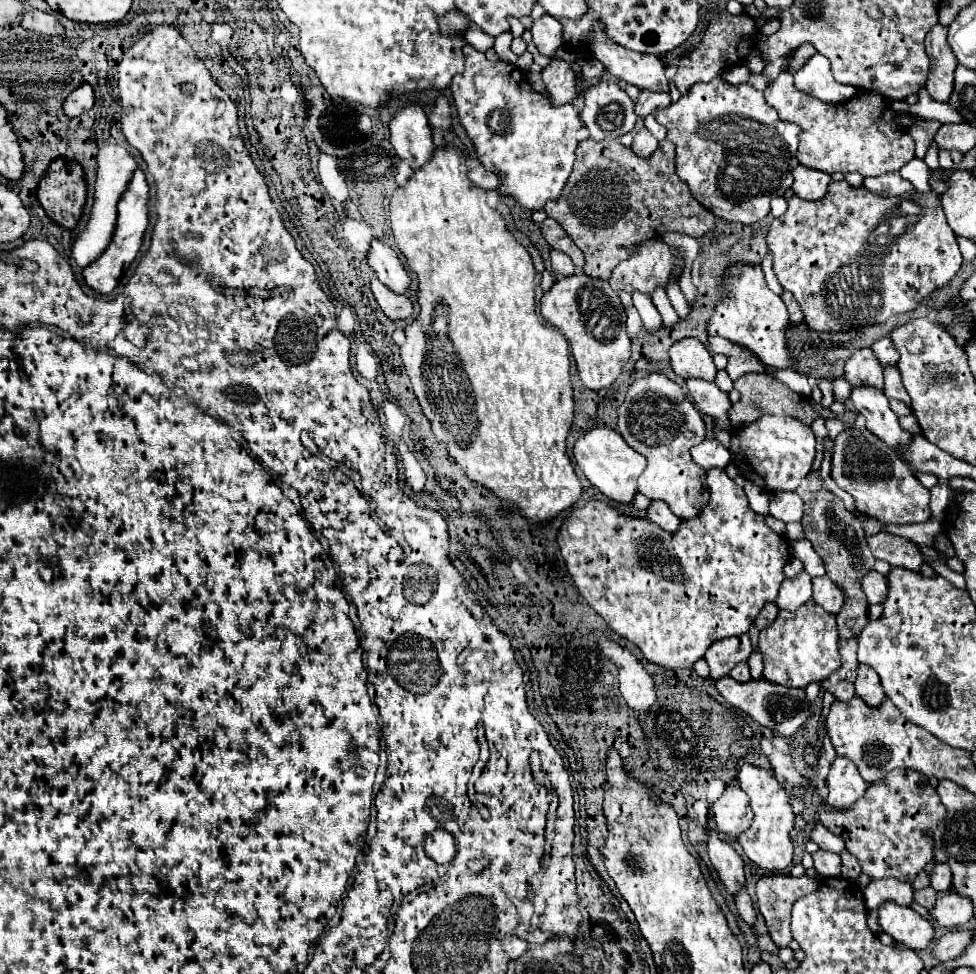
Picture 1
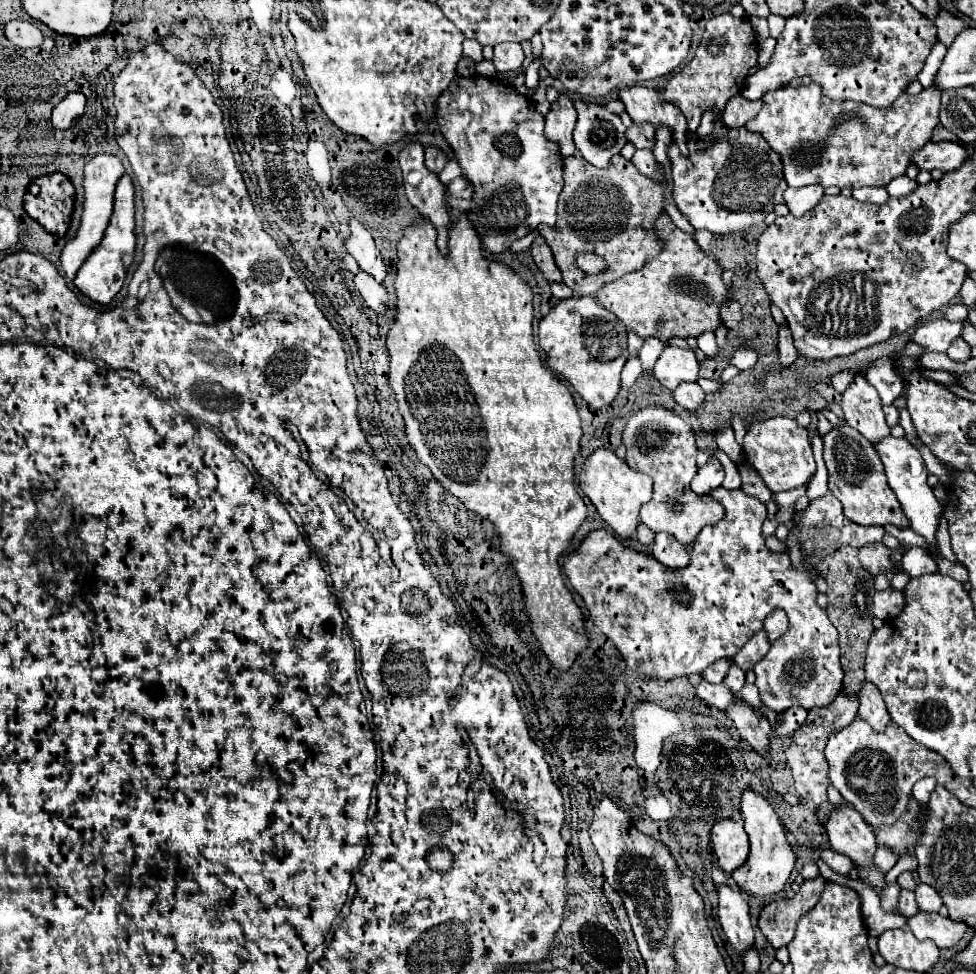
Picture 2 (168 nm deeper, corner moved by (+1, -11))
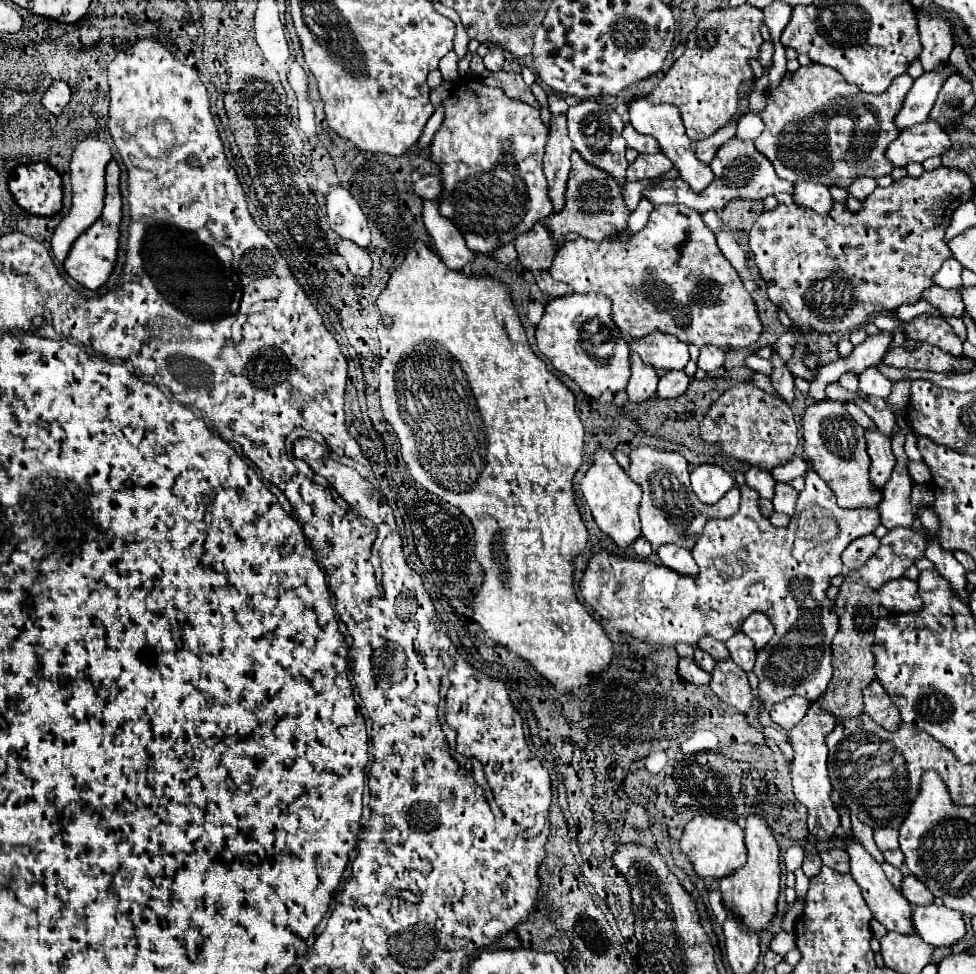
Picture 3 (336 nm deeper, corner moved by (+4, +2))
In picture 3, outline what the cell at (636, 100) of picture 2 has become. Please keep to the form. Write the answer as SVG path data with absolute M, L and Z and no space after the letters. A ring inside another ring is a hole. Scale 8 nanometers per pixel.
M638 98L630 104L630 124L636 128L636 132L640 134L646 134L646 136L652 136L656 138L658 146L660 146L660 152L670 158L680 174L680 178L698 194L702 192L712 180L714 180L714 174L710 170L708 164L700 162L696 156L694 156L694 150L692 150L692 140L686 136L684 132L684 126L682 126L682 120L680 120L680 114L676 110L676 106L670 106L670 104L652 104L648 98Z

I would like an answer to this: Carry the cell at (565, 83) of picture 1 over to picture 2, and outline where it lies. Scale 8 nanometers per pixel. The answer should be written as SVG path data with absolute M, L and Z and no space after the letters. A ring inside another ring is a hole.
M561 93L555 103L551 103L549 113L545 115L545 133L547 139L557 141L563 157L577 155L573 145L573 127L575 127L575 103L567 93Z

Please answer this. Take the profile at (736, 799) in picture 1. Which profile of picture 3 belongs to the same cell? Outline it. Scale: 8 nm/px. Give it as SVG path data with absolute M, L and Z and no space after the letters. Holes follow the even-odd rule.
M696 816L690 822L686 822L682 838L680 838L680 850L688 856L688 860L694 866L694 872L700 878L712 878L720 880L746 862L746 846L744 846L744 830L730 820L720 820L712 816Z

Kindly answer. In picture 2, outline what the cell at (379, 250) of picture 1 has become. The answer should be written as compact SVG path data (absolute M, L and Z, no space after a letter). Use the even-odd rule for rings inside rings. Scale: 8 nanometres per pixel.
M351 219L349 227L351 227L351 235L345 243L347 251L355 257L355 261L365 273L369 273L377 283L383 283L383 277L387 277L387 265L379 249L375 247L371 233L357 219Z

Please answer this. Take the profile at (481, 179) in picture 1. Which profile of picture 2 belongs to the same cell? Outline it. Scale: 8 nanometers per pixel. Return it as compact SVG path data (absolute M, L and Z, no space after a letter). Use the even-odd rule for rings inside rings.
M457 177L447 185L447 191L451 197L459 197L459 199L471 199L473 191L471 191L471 183L467 183L467 179Z

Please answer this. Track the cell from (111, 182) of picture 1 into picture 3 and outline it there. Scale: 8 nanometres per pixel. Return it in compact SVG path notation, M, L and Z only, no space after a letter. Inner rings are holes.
M82 140L74 152L72 152L72 160L70 160L70 184L72 184L72 208L68 212L68 216L64 216L60 220L60 224L54 228L52 234L52 252L54 258L58 262L64 262L72 244L76 242L76 238L86 232L102 214L102 202L104 202L104 194L106 194L106 184L104 184L104 176L106 176L106 164L112 160L112 152L108 148L106 142L102 140Z

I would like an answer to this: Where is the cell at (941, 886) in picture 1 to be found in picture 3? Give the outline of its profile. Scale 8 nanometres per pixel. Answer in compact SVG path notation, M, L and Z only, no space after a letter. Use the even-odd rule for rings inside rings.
M912 874L904 876L900 890L902 890L902 894L908 898L908 902L912 906L928 906L928 904L934 902L932 892L916 876L912 876Z

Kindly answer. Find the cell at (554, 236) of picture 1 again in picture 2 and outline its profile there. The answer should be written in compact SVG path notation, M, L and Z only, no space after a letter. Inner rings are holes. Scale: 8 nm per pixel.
M541 235L533 241L531 255L533 255L533 261L541 269L541 273L543 273L545 279L549 279L549 281L561 281L561 275L559 275L559 269L555 267L555 259L551 255L551 249L547 247L547 243L545 243L545 239Z

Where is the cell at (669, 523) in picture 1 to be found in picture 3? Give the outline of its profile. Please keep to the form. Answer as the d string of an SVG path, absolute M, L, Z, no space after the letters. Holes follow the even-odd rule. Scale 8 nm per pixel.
M662 546L660 552L658 552L660 560L664 566L676 570L678 574L684 574L684 576L696 576L698 574L698 566L692 558L692 554L684 548L678 548L678 546Z

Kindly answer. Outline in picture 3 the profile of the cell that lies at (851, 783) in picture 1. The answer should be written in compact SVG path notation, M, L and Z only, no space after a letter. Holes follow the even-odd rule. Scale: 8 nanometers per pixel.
M848 836L848 838L844 838L844 840L846 840L846 844L848 844L846 852L850 854L850 874L852 874L852 878L858 882L858 886L862 888L862 896L864 896L864 900L866 900L870 912L874 914L874 918L876 918L886 930L890 930L890 932L900 932L900 934L912 934L912 932L916 932L914 926L912 926L912 904L902 896L900 890L896 890L896 888L888 882L888 878L886 878L884 870L880 868L880 864L878 864L858 842L854 842L852 836Z

